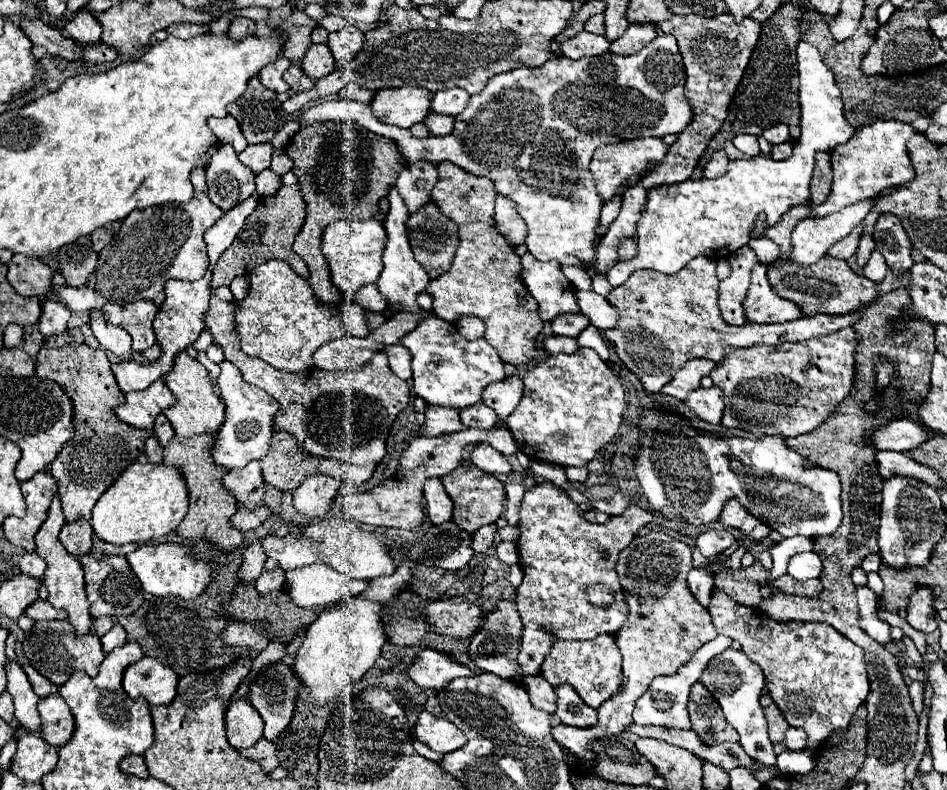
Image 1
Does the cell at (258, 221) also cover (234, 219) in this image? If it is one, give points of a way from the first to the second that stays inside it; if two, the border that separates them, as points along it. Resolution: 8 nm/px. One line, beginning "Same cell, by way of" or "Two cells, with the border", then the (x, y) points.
Two cells, with the border (212, 270), (218, 262), (220, 255), (227, 251), (236, 240), (240, 229), (244, 226), (245, 220), (252, 214), (261, 196)

